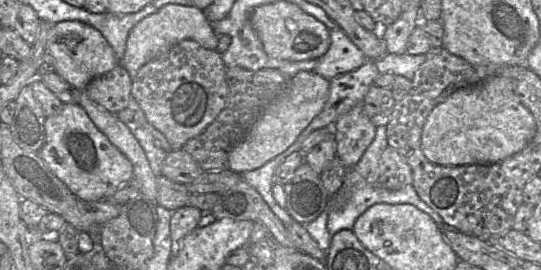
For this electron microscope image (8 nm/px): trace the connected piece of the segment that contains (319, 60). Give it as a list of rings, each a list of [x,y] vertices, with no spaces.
[[[336,28],[336,42],[324,55],[296,61],[305,65],[304,71],[314,72],[331,80],[338,75],[357,70],[368,60],[363,52]]]

